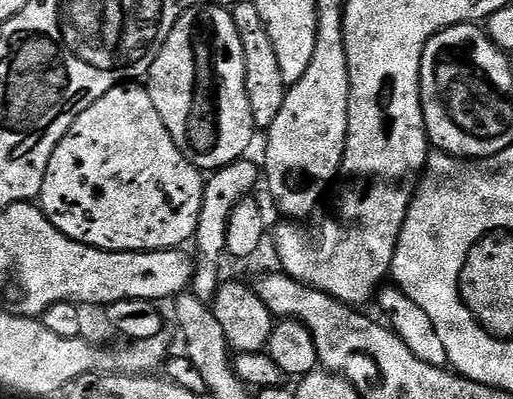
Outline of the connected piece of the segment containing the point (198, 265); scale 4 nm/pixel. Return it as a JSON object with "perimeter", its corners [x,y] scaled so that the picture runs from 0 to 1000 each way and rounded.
{"perimeter":[[[466,398],[452,414],[435,416],[404,449],[390,551],[384,556],[384,581],[378,594],[384,632],[378,632],[378,692],[370,714],[370,732],[394,757],[411,759],[433,707],[429,662],[442,634],[442,564],[450,536],[466,506],[476,504],[491,486],[489,479],[501,456],[505,464],[509,441],[503,416]]]}

